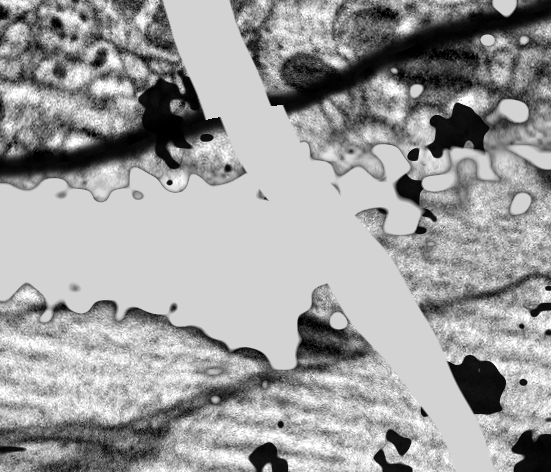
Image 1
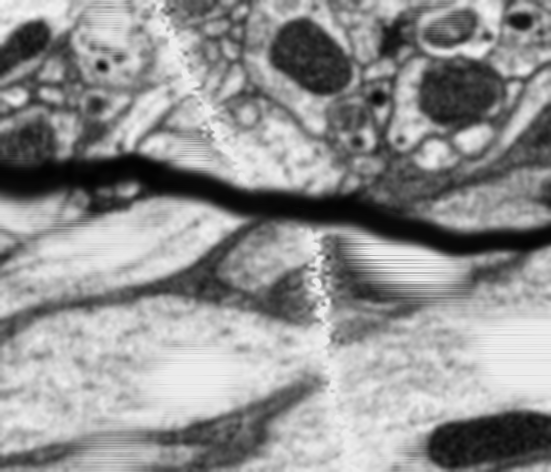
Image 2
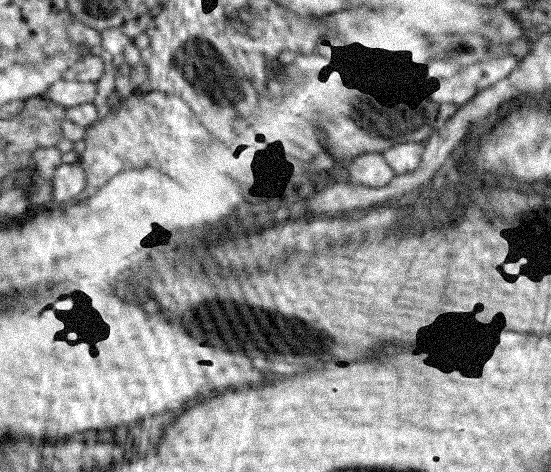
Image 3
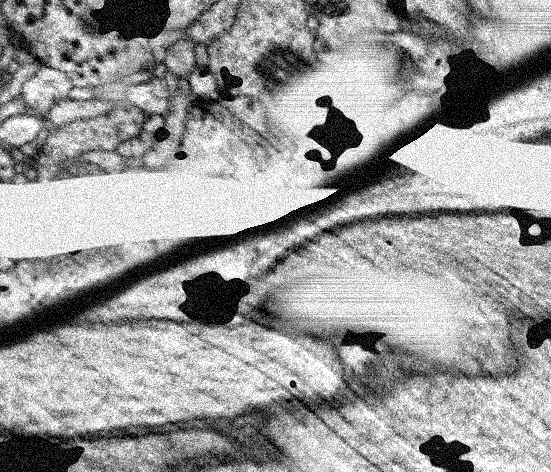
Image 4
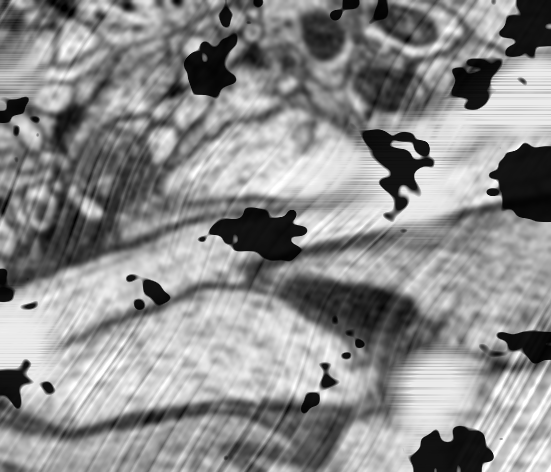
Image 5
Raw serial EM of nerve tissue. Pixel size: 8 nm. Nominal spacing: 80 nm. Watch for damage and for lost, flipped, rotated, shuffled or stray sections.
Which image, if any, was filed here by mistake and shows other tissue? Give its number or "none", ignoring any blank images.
none

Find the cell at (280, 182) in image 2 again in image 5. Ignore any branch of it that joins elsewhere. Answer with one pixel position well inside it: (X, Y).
(247, 88)

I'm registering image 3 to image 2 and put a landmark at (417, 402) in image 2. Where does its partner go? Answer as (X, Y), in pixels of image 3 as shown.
(312, 442)

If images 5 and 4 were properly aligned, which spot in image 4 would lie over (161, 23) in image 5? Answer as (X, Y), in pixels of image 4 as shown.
(113, 72)

